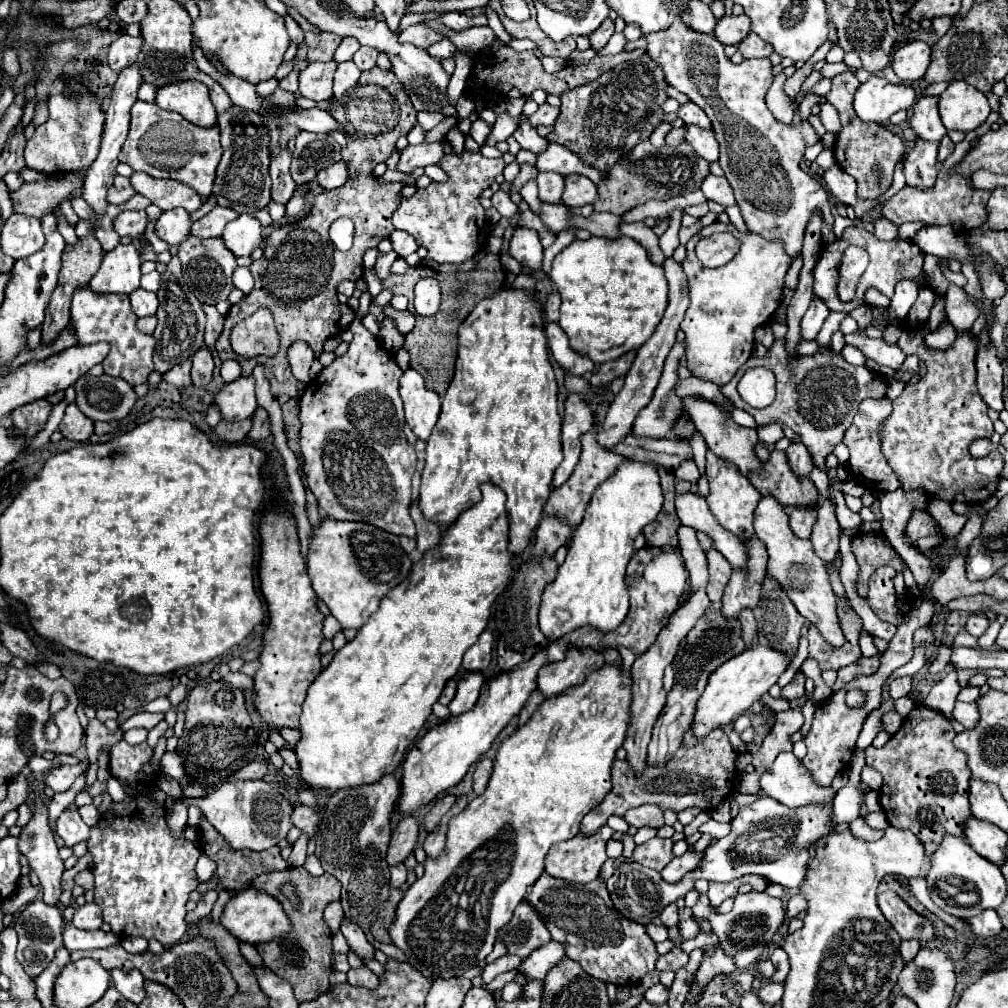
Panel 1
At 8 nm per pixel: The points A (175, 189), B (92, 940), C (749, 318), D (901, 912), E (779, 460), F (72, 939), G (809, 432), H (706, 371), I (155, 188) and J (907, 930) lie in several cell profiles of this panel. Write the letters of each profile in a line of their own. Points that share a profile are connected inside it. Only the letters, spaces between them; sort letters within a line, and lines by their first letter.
A I
B F
C H
D J
E
G

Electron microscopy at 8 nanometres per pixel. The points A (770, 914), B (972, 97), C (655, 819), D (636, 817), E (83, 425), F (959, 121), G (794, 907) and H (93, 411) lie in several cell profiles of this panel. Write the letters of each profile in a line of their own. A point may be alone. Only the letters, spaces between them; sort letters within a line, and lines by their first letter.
A
B F
C D
E
G
H

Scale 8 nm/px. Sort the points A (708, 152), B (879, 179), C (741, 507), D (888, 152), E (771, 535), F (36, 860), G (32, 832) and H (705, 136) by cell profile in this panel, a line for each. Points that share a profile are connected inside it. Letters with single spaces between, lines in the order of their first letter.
A H
B D
C
E
F G

